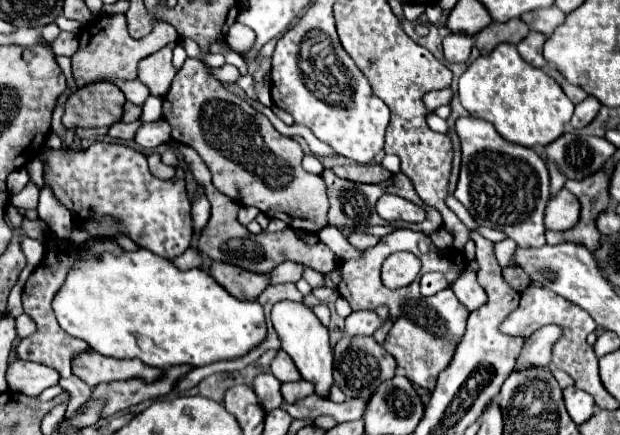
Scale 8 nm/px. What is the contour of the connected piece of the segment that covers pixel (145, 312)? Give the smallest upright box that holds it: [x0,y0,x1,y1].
[52,249,266,369]

